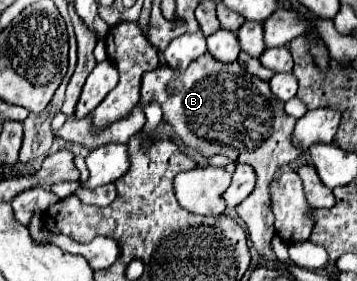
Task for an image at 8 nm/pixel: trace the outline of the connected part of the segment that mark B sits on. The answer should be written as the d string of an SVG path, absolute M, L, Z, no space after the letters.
M205 53L197 61L193 61L185 71L183 69L171 69L171 67L157 67L157 69L143 75L141 101L127 119L119 119L117 123L103 129L101 133L95 133L93 127L91 127L91 117L85 117L85 119L71 117L53 135L61 137L69 143L83 143L85 147L93 147L93 149L101 147L105 143L111 143L111 141L113 143L127 143L135 133L141 131L141 125L143 125L143 119L145 119L143 117L143 105L149 103L151 99L161 103L163 119L173 125L173 129L177 131L177 135L183 139L183 143L187 147L197 149L207 157L227 155L229 159L235 159L239 163L247 163L255 169L255 173L257 173L255 191L237 207L237 215L245 221L245 225L249 229L249 235L251 235L251 241L253 241L253 247L259 251L259 255L263 259L275 259L275 253L269 247L269 241L275 235L273 213L271 213L271 205L269 205L269 181L273 181L273 177L275 177L275 173L279 171L281 165L287 165L287 163L295 161L299 155L303 155L303 149L293 143L293 127L295 127L297 121L283 111L283 101L279 101L271 93L269 83L265 83L263 79L247 73L237 61L235 63L223 63L223 61L217 61L211 53Z

